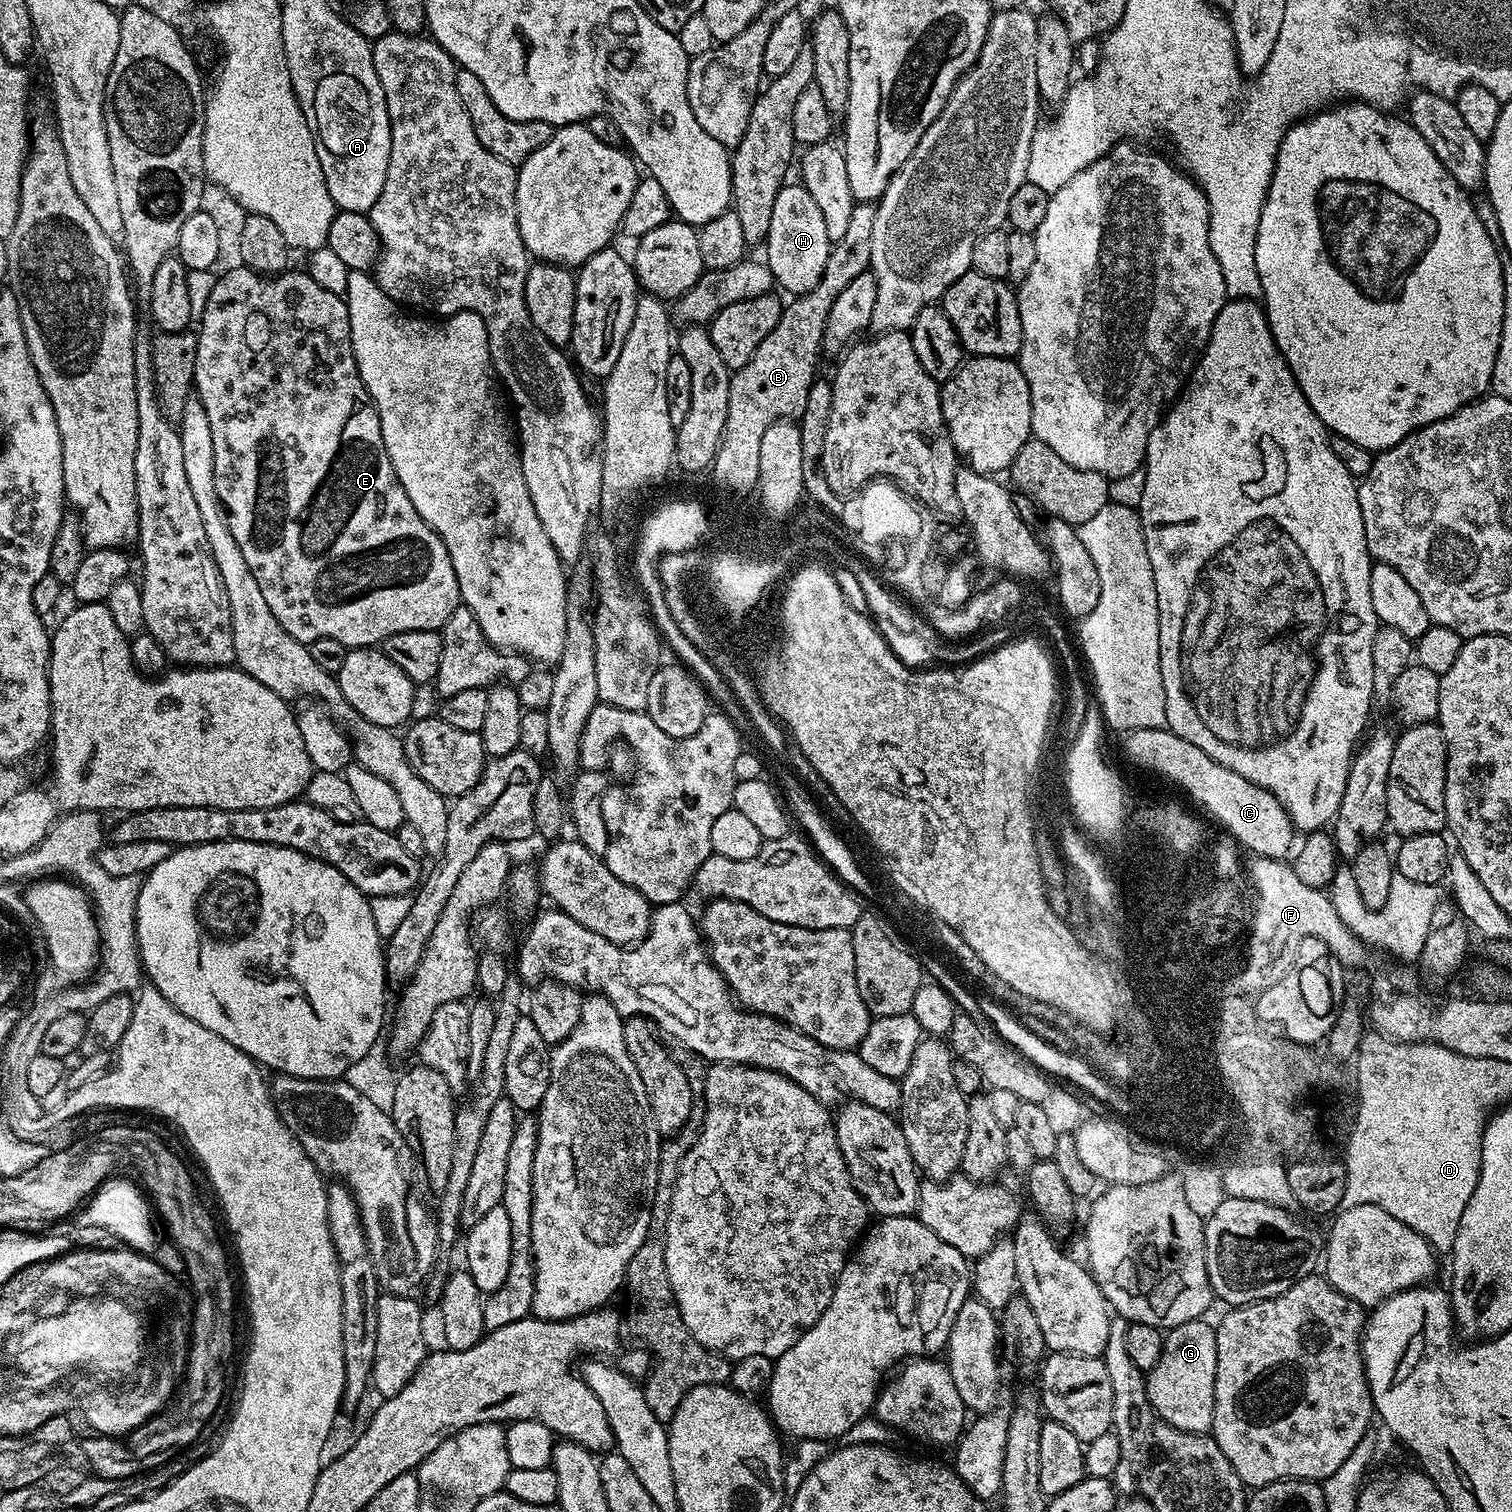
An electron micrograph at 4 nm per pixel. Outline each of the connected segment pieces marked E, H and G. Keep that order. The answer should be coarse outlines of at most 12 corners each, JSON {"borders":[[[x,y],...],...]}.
{"borders":[[[307,271],[217,276],[194,390],[270,614],[439,630],[414,510]],[[803,183],[774,198],[773,281],[814,290],[834,241]],[[1215,1327],[1167,1329],[1146,1374],[1169,1429],[1207,1433],[1218,1370]]]}

